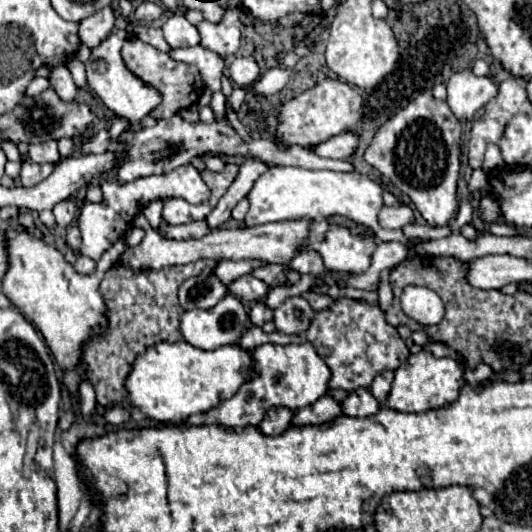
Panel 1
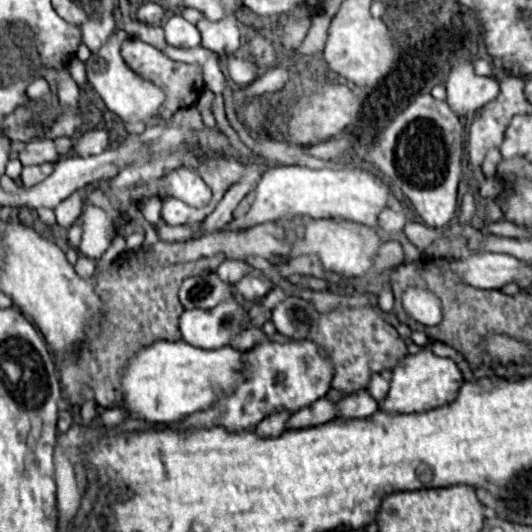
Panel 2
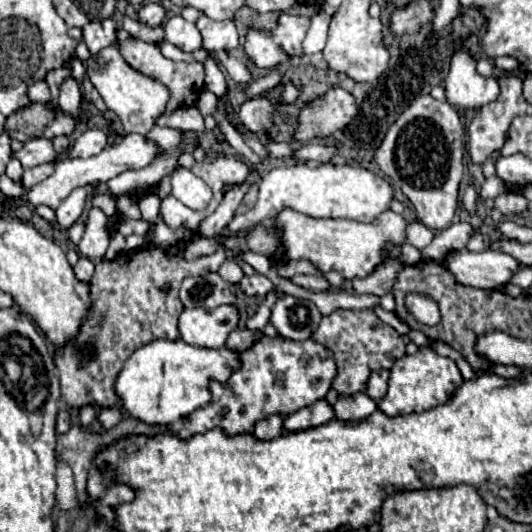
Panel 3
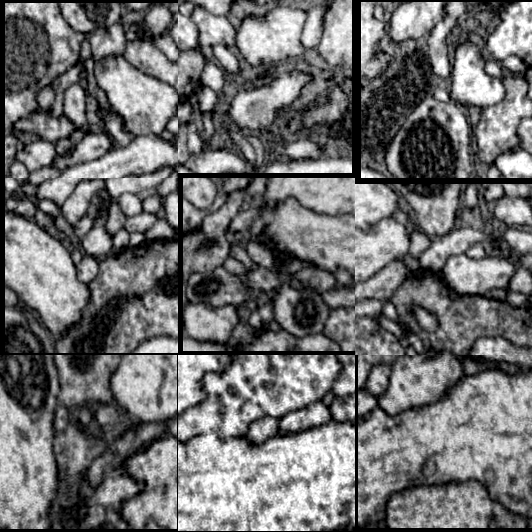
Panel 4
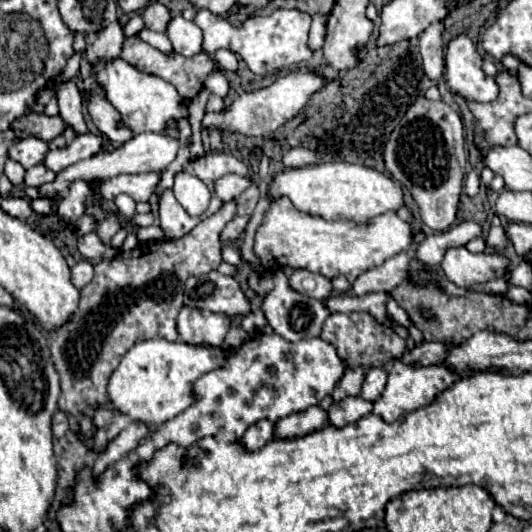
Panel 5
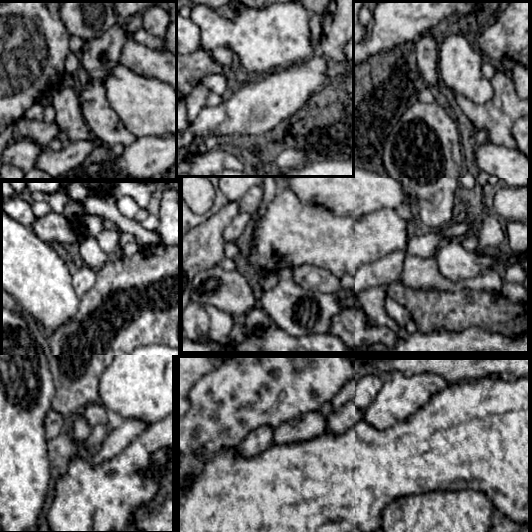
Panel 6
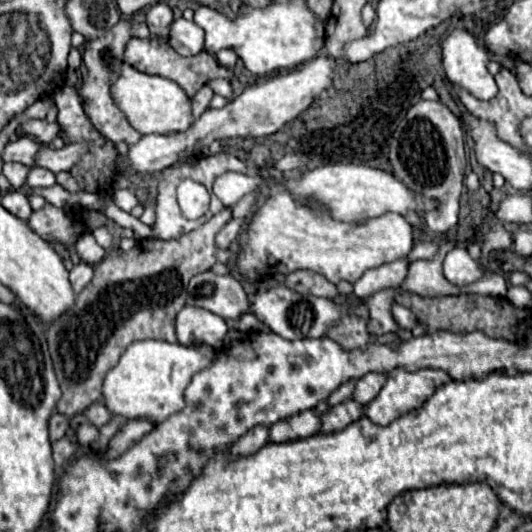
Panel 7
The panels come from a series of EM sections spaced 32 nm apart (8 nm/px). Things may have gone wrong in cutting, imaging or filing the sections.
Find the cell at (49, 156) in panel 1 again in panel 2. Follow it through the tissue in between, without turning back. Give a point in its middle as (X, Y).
(44, 151)

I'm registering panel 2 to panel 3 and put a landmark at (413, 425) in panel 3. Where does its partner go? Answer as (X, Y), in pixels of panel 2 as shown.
(413, 425)

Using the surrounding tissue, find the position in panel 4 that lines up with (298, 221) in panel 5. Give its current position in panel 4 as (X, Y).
(303, 217)

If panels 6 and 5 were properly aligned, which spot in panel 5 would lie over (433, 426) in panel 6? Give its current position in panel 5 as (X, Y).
(438, 421)

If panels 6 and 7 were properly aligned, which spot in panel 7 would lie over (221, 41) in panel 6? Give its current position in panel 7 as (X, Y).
(224, 44)

